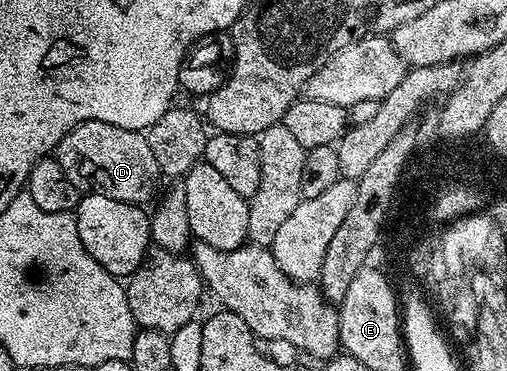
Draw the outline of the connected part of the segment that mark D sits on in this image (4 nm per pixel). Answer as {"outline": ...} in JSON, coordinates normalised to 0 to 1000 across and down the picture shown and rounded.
{"outline":[[[178,323],[150,334],[128,372],[120,372],[105,420],[116,434],[120,458],[128,458],[128,480],[164,523],[197,518],[239,544],[282,555],[298,526],[308,526],[306,504],[318,488],[310,426],[302,426],[302,404],[294,404],[288,364],[239,340],[215,340],[215,329]]]}

